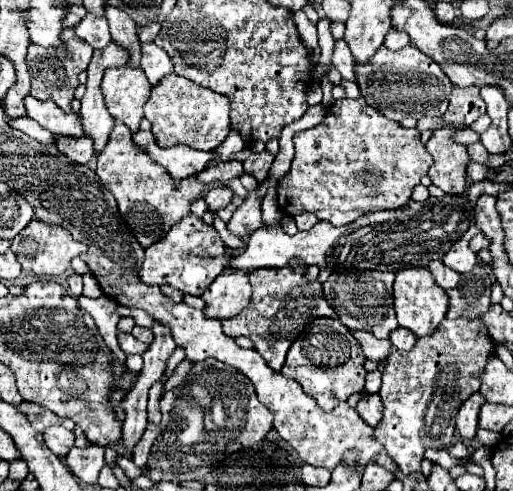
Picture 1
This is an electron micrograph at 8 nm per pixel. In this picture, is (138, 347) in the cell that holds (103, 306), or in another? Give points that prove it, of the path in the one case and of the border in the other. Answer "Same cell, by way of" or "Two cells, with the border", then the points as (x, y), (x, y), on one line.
Two cells, with the border (118, 332), (117, 340), (119, 346), (121, 347), (121, 350), (123, 350), (123, 352), (126, 352), (128, 355)

